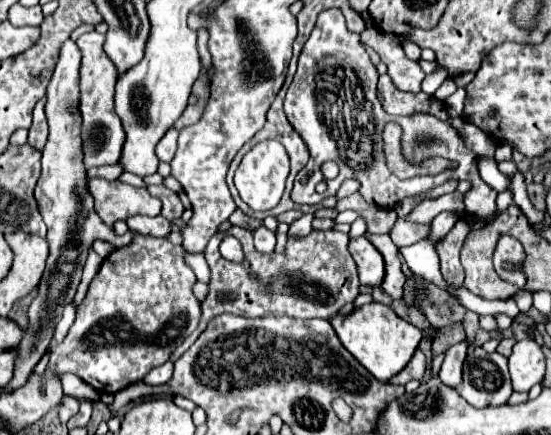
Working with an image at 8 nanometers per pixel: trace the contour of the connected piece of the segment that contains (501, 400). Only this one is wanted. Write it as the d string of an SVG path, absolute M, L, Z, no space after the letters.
M470 345L462 369L460 395L474 407L504 405L512 395L506 357L486 353L480 345Z

